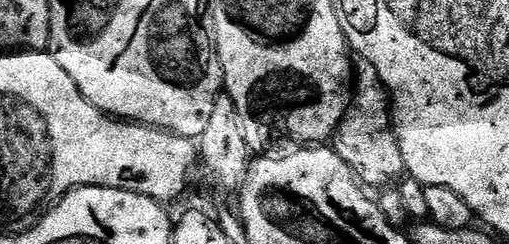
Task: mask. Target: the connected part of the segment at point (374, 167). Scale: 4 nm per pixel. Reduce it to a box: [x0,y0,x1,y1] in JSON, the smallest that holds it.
[334,60,405,186]

